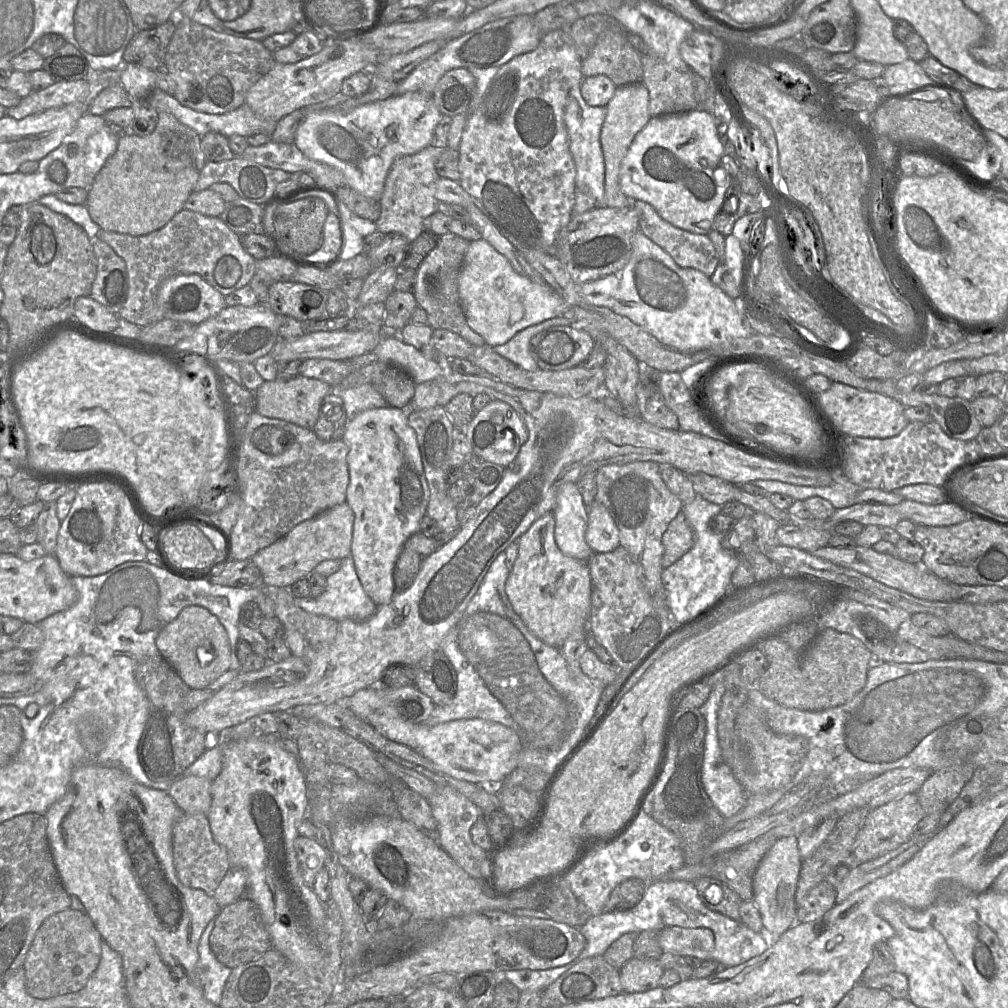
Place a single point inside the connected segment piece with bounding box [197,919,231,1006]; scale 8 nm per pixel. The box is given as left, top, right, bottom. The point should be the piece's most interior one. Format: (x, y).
(212, 975)

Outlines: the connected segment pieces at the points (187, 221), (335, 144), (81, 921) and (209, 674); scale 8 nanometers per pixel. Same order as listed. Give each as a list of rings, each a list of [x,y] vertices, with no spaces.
[[[185,209],[164,227],[146,235],[100,231],[98,238],[123,259],[127,270],[127,298],[118,316],[140,327],[163,319],[157,305],[157,291],[163,281],[175,275],[199,275],[224,297],[249,285],[256,273],[256,260],[243,248],[239,237],[219,217]]]
[[[433,93],[395,94],[347,113],[310,111],[298,125],[293,142],[308,158],[337,169],[344,176],[346,186],[362,196],[379,201],[394,161],[431,146],[441,116]]]
[[[67,909],[47,918],[38,929],[23,965],[28,993],[39,999],[53,998],[82,989],[101,957],[101,936],[86,912]]]
[[[187,606],[156,638],[156,647],[190,689],[203,689],[230,669],[229,638],[218,618],[202,606]]]

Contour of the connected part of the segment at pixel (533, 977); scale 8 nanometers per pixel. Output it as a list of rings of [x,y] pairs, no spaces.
[[[568,964],[546,970],[506,970],[495,972],[495,978],[497,979],[497,983],[502,980],[510,981],[520,992],[543,991],[570,966],[571,964]]]

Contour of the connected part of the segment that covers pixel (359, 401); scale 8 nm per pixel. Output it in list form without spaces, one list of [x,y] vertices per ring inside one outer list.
[[[370,383],[348,388],[337,386],[335,387],[335,392],[343,400],[347,422],[367,409],[388,406],[387,401],[381,393]]]

